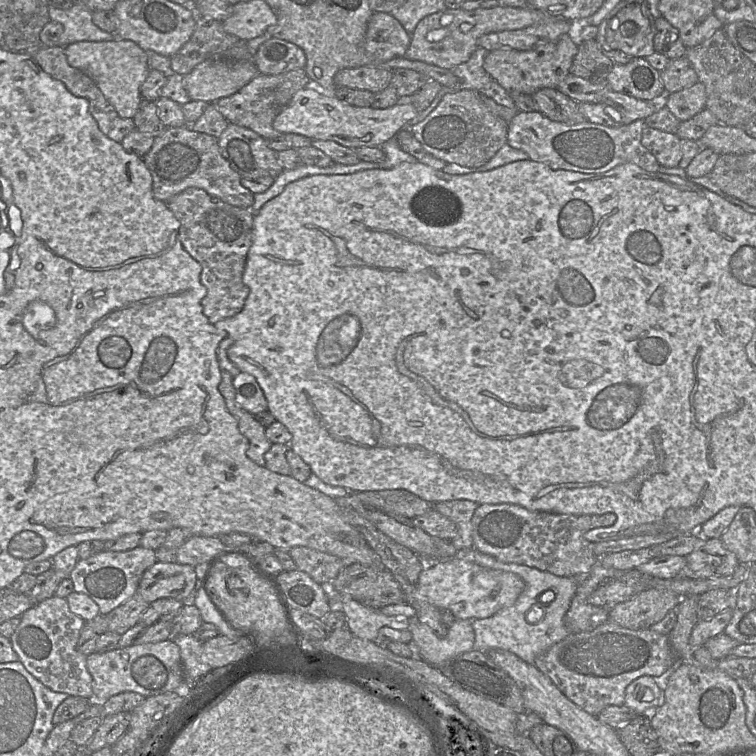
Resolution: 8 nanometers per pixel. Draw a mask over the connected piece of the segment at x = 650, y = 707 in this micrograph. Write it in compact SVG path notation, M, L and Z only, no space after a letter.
M641 676L626 688L624 704L636 715L645 714L650 720L662 703L663 683L652 676Z

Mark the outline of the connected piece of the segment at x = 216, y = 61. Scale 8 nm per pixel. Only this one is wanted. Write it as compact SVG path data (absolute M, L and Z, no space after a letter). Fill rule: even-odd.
M214 58L197 65L183 78L191 100L215 103L231 96L259 74L253 61Z

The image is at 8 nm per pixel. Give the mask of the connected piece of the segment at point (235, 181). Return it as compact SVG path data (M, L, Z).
M190 125L167 127L165 131L154 137L151 149L142 157L152 176L152 190L156 199L167 201L189 187L205 190L223 202L243 209L251 209L254 194L241 184L240 175L234 171L229 162L222 156L218 139L212 135L194 131Z

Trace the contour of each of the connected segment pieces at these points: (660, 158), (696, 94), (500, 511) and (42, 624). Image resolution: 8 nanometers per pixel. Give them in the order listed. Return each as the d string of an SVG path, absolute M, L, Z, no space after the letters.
M646 127L642 131L641 143L661 166L671 168L679 165L682 158L681 139L676 134Z
M697 82L689 88L666 94L657 103L665 105L678 120L689 120L706 107L705 86L701 82Z
M481 504L478 505L477 509L472 518L472 537L473 537L473 548L484 554L490 555L497 560L504 563L513 563L519 565L526 565L537 568L539 570L547 571L557 576L569 576L569 577L584 577L587 575L594 565L597 563L598 557L592 550L592 544L585 539L585 533L593 528L604 527L611 525L615 521L615 517L611 514L606 515L567 515L567 514L556 514L550 512L531 511L520 505L515 504Z
M56 595L33 605L24 612L10 638L12 648L26 670L46 687L69 696L93 699L92 676L87 668L87 656L77 649L86 621L74 614L65 598Z

